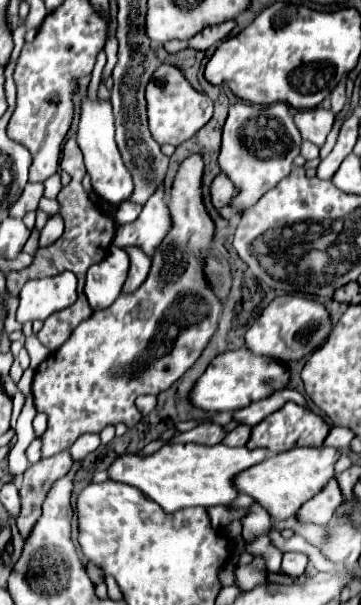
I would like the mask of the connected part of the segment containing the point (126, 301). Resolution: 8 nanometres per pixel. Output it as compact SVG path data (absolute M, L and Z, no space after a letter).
M191 154L179 164L173 180L171 198L167 204L173 224L153 254L153 266L147 280L135 292L121 294L113 306L99 310L93 314L93 318L81 322L69 340L59 350L51 352L49 358L43 360L35 370L35 406L37 412L45 412L49 418L47 430L41 436L43 458L71 448L73 442L85 432L101 432L105 426L119 422L125 422L129 428L133 428L141 420L135 398L141 394L159 394L167 390L195 364L215 334L223 304L203 272L203 254L213 250L215 224L203 204L201 184L203 156Z

